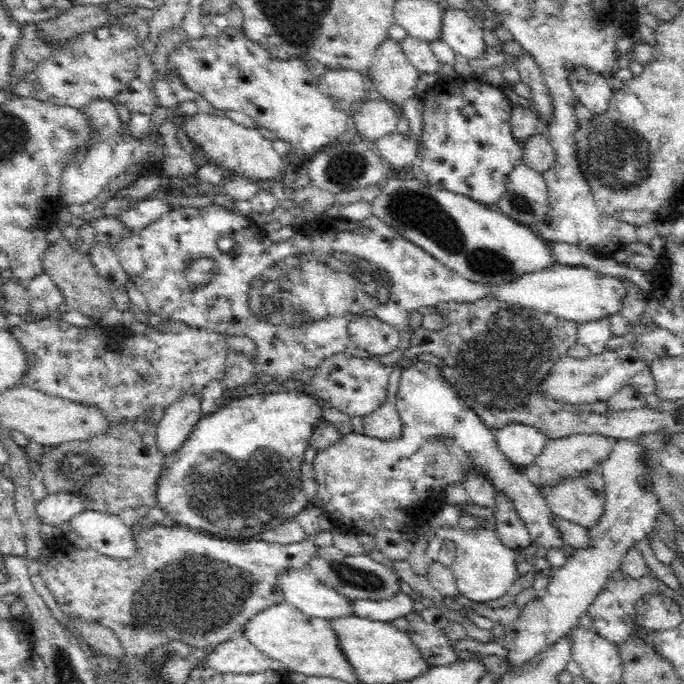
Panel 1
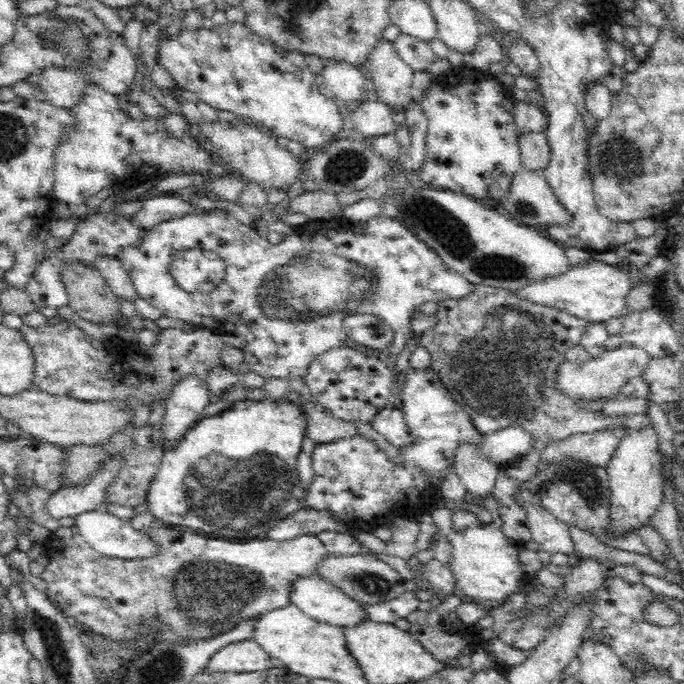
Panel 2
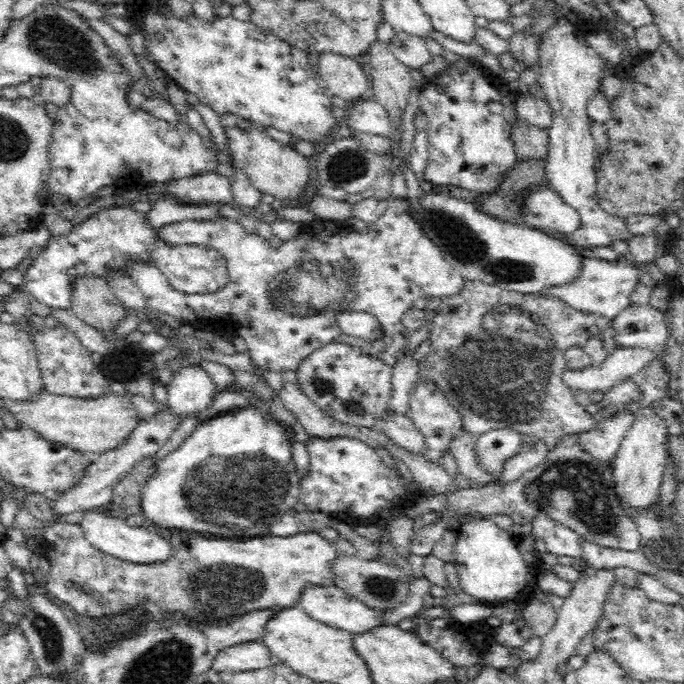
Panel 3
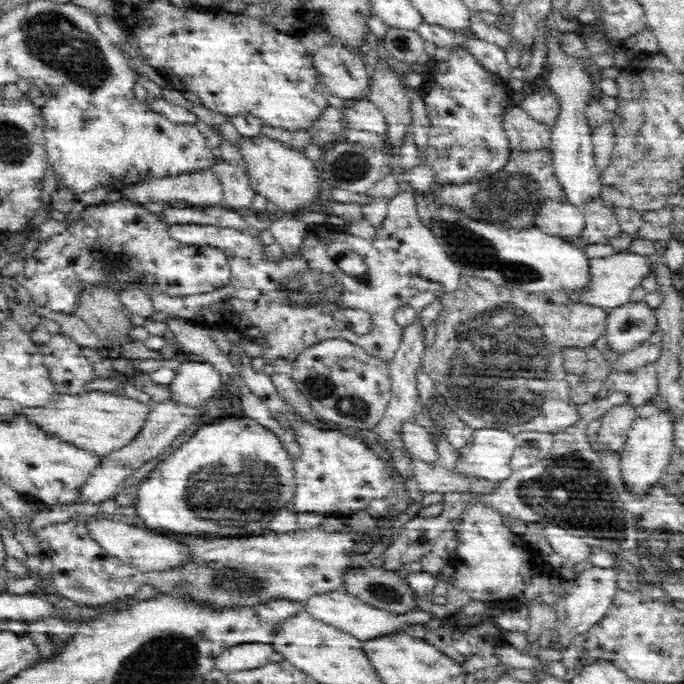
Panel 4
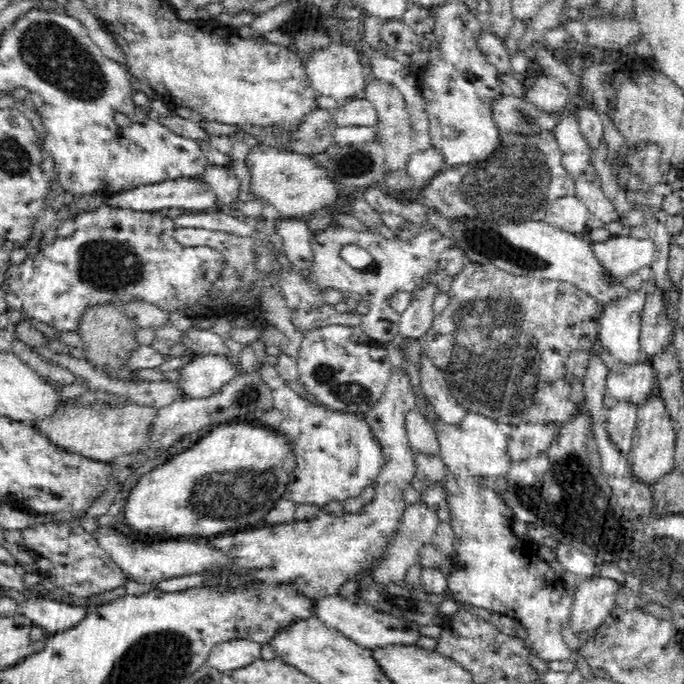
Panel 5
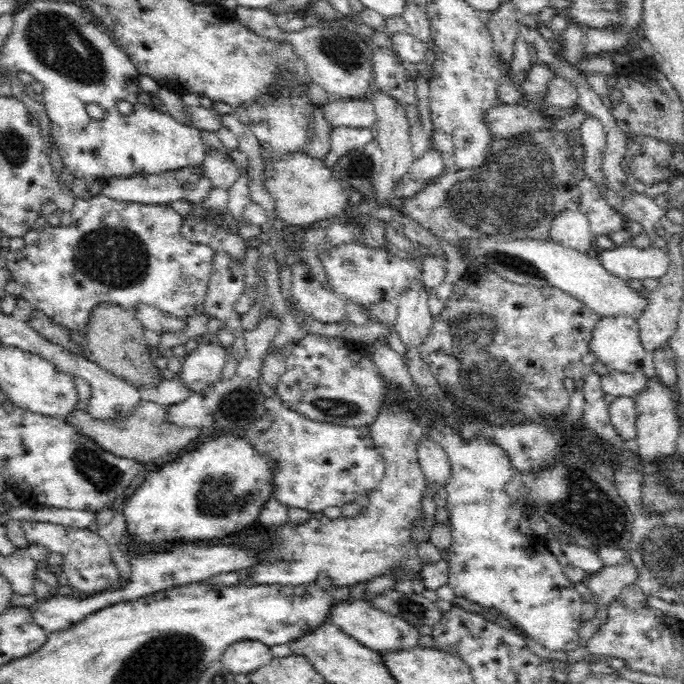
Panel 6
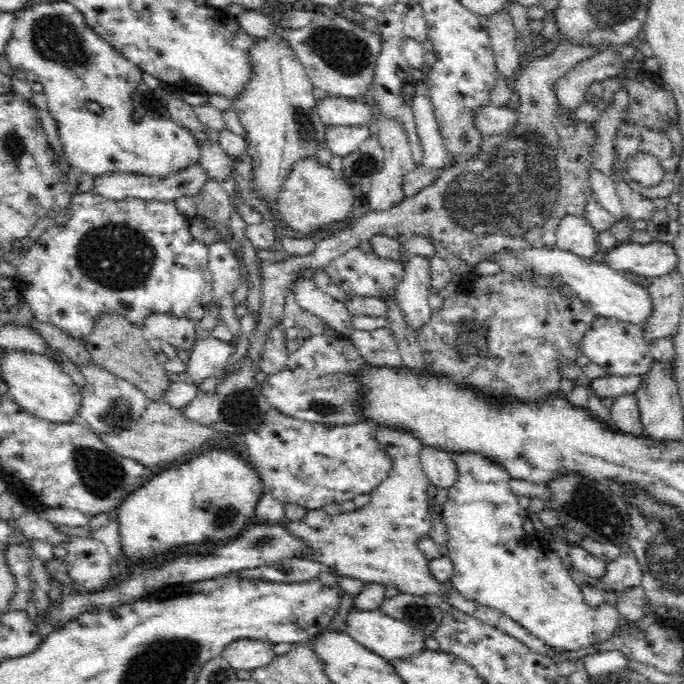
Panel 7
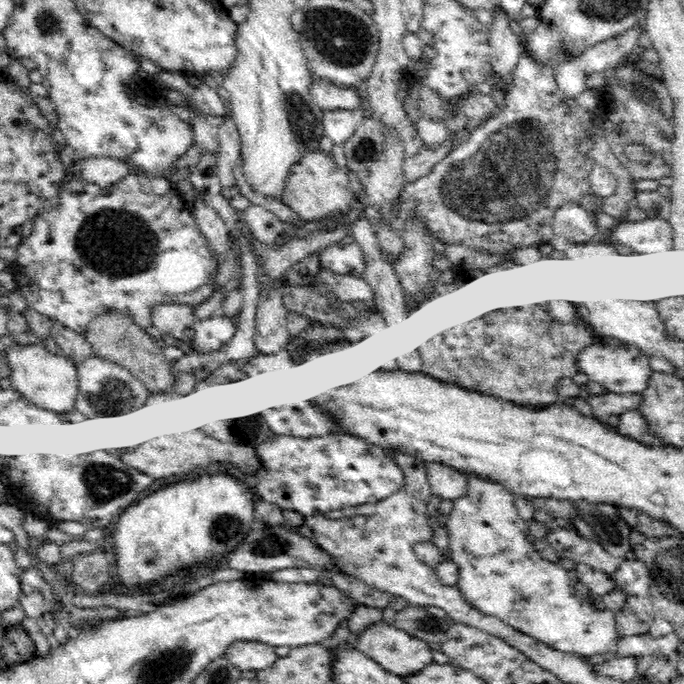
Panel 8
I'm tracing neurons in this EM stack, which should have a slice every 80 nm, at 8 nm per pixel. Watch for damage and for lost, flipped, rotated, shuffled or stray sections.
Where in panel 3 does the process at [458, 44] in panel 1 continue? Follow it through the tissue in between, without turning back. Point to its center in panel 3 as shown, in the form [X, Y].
[451, 17]

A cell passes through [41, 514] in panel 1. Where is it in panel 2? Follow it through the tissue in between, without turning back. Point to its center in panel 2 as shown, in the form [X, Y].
[73, 502]

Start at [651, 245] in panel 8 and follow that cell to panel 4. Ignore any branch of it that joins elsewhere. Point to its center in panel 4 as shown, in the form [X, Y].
[611, 281]

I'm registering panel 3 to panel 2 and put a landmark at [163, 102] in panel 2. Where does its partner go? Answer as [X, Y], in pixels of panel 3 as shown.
[163, 102]

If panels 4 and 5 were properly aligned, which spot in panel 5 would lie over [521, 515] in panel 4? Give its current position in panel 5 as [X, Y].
[519, 517]

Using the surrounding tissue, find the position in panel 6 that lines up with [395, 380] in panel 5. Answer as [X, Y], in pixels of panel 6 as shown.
[397, 397]

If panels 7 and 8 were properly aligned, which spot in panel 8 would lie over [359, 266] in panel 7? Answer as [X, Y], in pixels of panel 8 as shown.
[355, 251]

